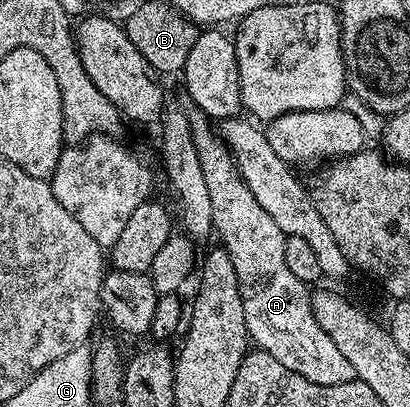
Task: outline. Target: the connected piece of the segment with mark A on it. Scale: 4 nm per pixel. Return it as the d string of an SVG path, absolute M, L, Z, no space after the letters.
M192 108L188 110L188 120L192 125L194 148L198 148L198 164L202 164L202 176L206 179L206 192L210 192L212 225L215 233L220 233L219 241L234 264L234 272L238 272L238 292L242 312L246 312L249 339L259 349L270 352L274 360L286 364L290 372L298 372L298 376L306 376L306 380L314 380L314 384L353 381L356 373L350 368L350 360L338 352L338 344L322 332L314 316L309 287L290 273L282 228L270 220L262 204L258 204L250 188L246 188L236 170L235 158L208 115Z

